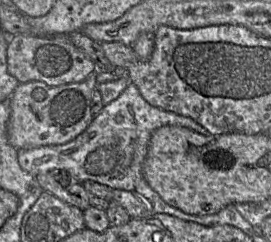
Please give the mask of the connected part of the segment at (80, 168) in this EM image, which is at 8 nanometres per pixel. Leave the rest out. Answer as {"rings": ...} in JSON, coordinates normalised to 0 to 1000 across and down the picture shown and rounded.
{"rings":[[[480,339],[432,409],[384,434],[321,533],[277,574],[229,599],[74,616],[66,669],[85,702],[122,727],[151,715],[236,715],[299,760],[325,744],[347,748],[417,785],[483,793],[546,843],[561,880],[609,880],[720,917],[720,901],[708,905],[672,868],[616,843],[554,773],[528,723],[528,678],[557,562],[576,533],[613,517],[683,525],[749,558],[779,558],[760,529],[701,483],[561,438],[524,401],[506,355]]]}

